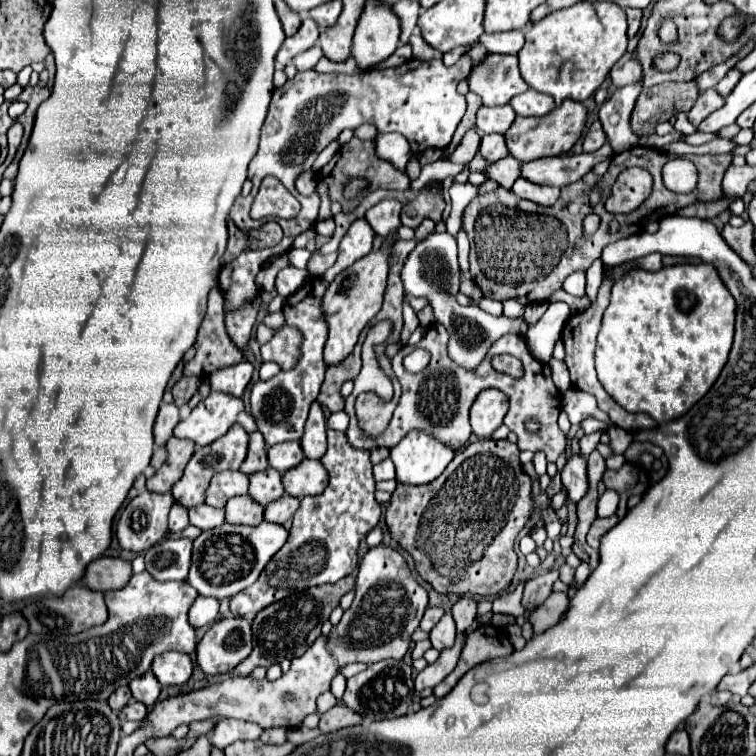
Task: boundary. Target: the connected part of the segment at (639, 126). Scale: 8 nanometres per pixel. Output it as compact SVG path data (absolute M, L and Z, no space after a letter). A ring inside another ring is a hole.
M695 81L687 83L661 83L655 87L645 87L635 103L631 115L631 129L635 135L655 133L655 125L669 121L679 111L689 111L699 95Z

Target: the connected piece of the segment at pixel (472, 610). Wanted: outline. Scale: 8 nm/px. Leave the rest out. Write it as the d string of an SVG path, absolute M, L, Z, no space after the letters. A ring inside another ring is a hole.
M461 597L453 607L451 607L453 619L457 623L457 631L465 631L477 617L477 601L469 597Z

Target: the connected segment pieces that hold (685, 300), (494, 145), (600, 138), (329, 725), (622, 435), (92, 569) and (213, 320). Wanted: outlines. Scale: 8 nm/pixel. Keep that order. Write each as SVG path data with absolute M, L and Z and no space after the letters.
M675 265L675 267L663 267L661 271L645 271L645 269L633 269L629 273L625 273L611 289L611 303L603 313L603 321L601 321L601 331L597 335L597 347L595 347L595 367L597 367L597 375L599 381L603 385L603 389L627 411L633 413L647 413L651 415L657 423L669 423L675 421L677 417L683 417L709 389L711 385L717 381L721 369L725 367L725 361L729 357L729 349L733 345L733 331L735 331L735 301L731 297L731 293L725 289L723 281L719 279L717 271L713 269L713 265Z
M499 133L483 135L479 153L481 153L481 155L485 157L485 161L489 161L489 163L495 163L495 161L507 157L509 151L507 151L507 147L505 147L505 137L499 135Z
M595 121L595 123L589 127L587 135L583 137L583 151L585 151L585 153L593 153L593 151L601 149L605 143L607 143L605 131L603 131L601 123L599 123L599 121Z
M343 703L329 709L327 713L321 715L321 721L319 721L319 731L321 733L333 733L337 729L345 729L345 727L353 727L353 725L359 725L363 719L361 715L357 715L355 711L347 709Z
M609 427L607 433L609 433L609 437L611 437L611 447L613 447L615 453L625 453L625 449L633 443L631 433L627 433L627 431L623 431L623 429L617 429L617 427L613 429L613 427Z
M99 557L89 563L83 583L93 591L111 591L125 587L131 575L133 569L129 561L123 561L119 557Z
M215 287L209 291L209 313L205 321L199 327L199 337L197 337L197 353L191 361L185 363L183 375L195 375L195 377L209 377L209 373L235 365L243 359L241 351L233 345L231 337L225 331L225 313L221 305L221 291Z

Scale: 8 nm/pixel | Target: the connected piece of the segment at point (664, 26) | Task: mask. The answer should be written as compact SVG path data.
M665 19L665 21L661 21L661 25L659 25L659 39L661 39L661 43L669 43L669 45L673 45L673 43L677 43L677 27L673 25L673 21L669 21L669 19Z

